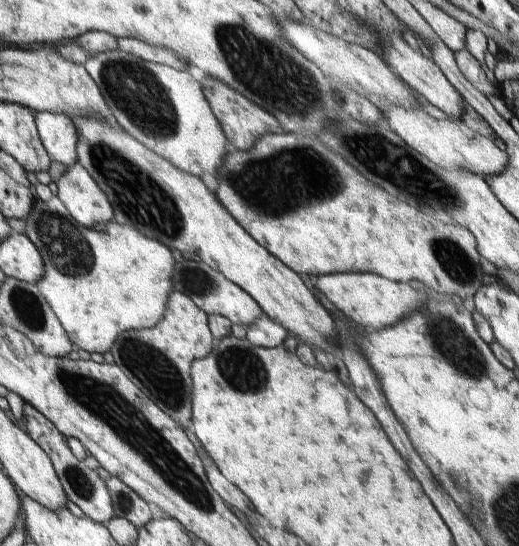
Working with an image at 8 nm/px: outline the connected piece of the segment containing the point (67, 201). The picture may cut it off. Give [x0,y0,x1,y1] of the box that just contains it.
[54,164,112,230]

